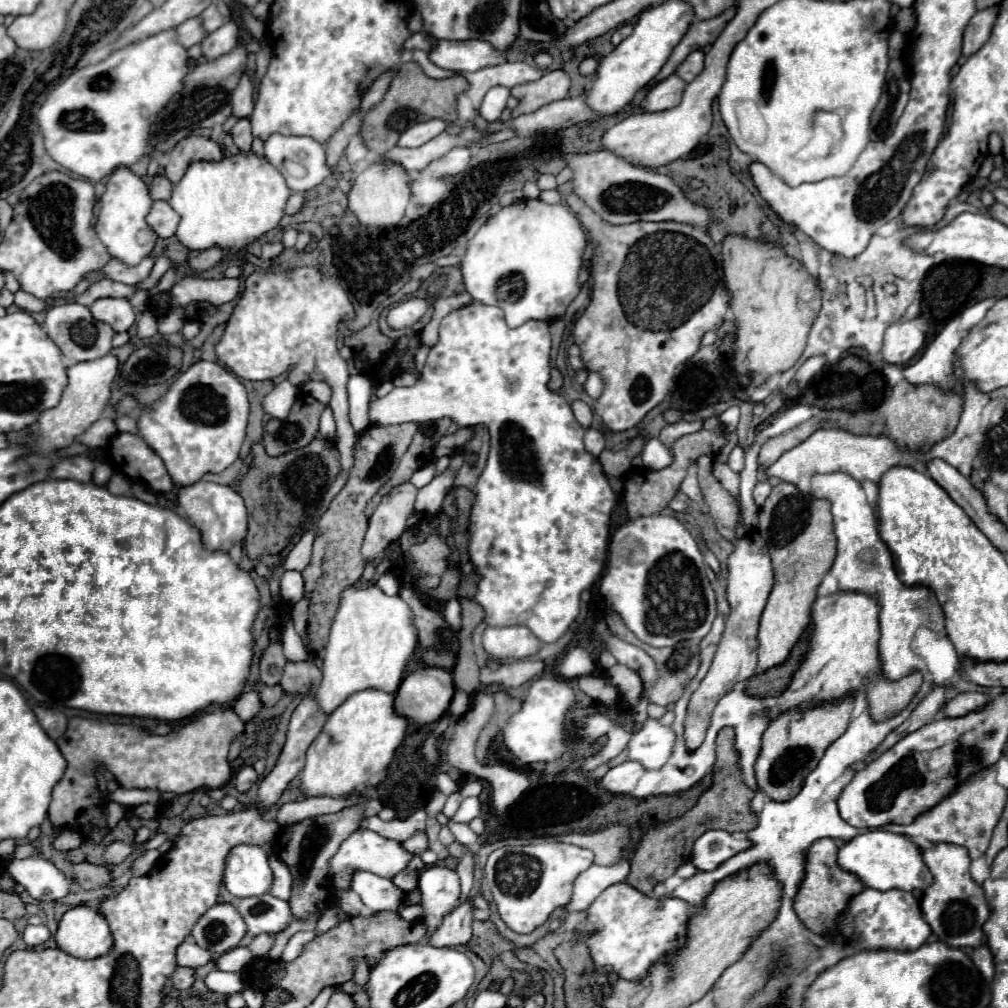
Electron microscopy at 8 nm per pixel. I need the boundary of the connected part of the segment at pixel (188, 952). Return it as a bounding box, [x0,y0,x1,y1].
[177,942,211,968]

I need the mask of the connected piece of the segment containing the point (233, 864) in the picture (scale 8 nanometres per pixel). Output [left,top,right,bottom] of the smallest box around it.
[225,844,273,898]

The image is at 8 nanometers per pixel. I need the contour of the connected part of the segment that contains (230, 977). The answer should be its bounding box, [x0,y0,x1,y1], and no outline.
[203,970,247,994]

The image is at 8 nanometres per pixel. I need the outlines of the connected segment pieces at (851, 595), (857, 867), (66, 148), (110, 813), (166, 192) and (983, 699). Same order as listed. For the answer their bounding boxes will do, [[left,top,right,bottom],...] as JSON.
[[779,592,923,720],[839,830,933,890],[37,28,189,182],[105,802,125,830],[149,174,173,200],[943,692,991,718]]

